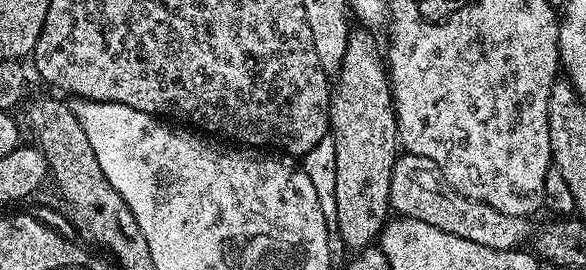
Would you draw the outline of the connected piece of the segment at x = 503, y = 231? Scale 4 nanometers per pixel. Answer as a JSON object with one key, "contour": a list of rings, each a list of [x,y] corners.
{"contour":[[[402,152],[391,171],[389,208],[394,214],[431,223],[431,227],[439,227],[439,231],[459,235],[459,239],[471,239],[471,243],[483,243],[483,247],[492,249],[521,249],[524,241],[526,244],[531,237],[530,218],[503,215],[503,211],[495,211],[495,207],[455,191],[431,159],[414,153]]]}

